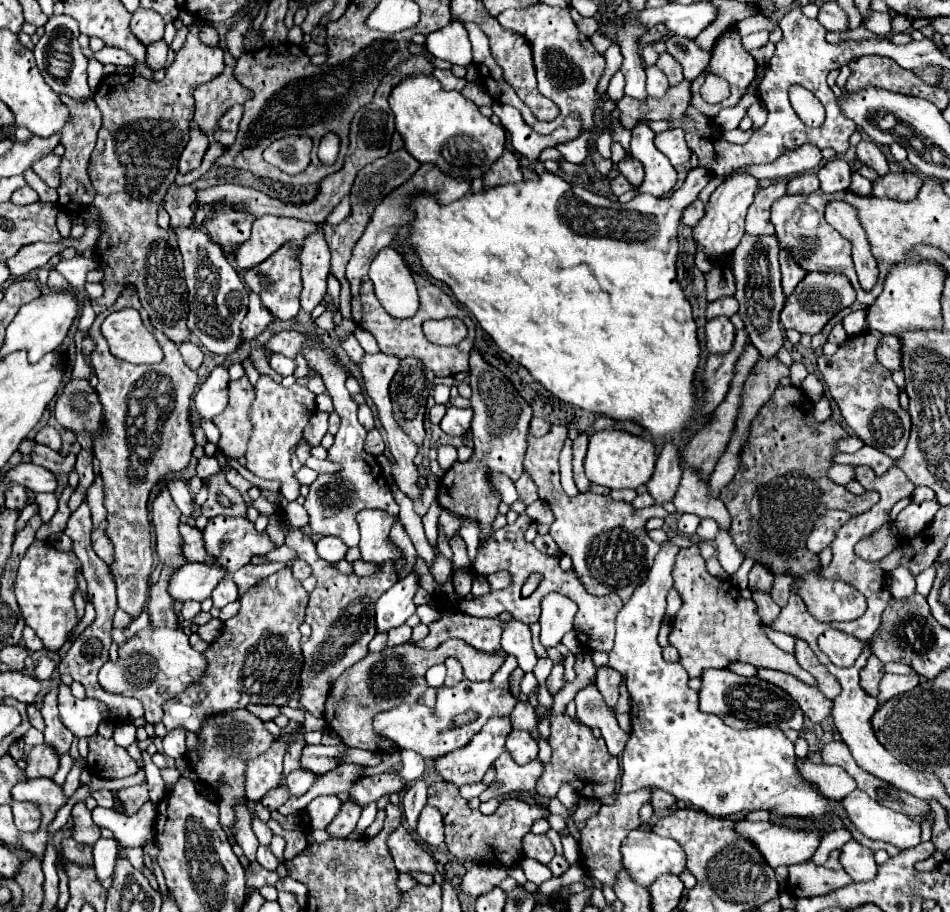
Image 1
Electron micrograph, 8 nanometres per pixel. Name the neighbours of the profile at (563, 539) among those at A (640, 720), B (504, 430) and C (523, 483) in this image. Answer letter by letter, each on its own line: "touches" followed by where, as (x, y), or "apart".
A: touches (646, 577)
B: touches (525, 453)
C: touches (533, 482)

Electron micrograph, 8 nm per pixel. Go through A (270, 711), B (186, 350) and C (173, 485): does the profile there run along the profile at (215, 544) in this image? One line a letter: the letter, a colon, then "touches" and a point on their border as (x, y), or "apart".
A: apart
B: apart
C: apart

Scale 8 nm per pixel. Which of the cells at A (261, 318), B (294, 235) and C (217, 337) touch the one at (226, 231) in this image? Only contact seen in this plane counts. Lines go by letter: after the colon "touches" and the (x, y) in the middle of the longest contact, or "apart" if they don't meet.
A: apart
B: touches (247, 238)
C: touches (214, 241)

